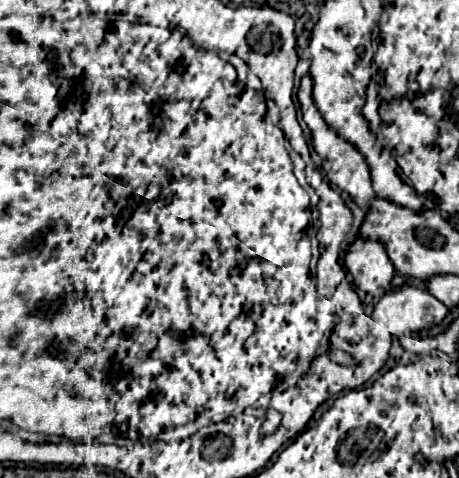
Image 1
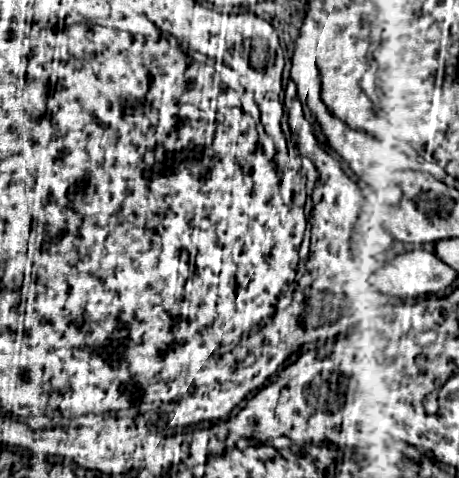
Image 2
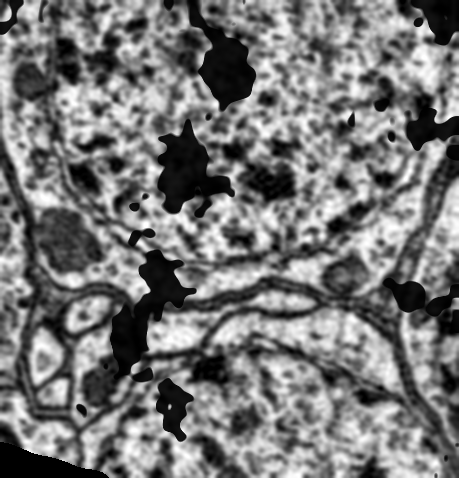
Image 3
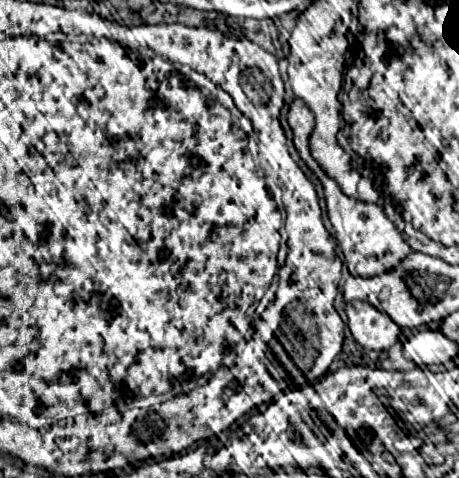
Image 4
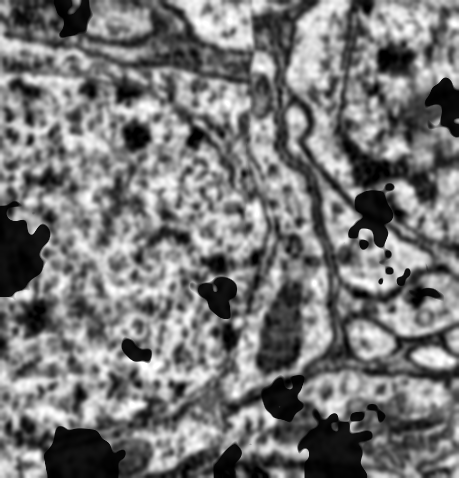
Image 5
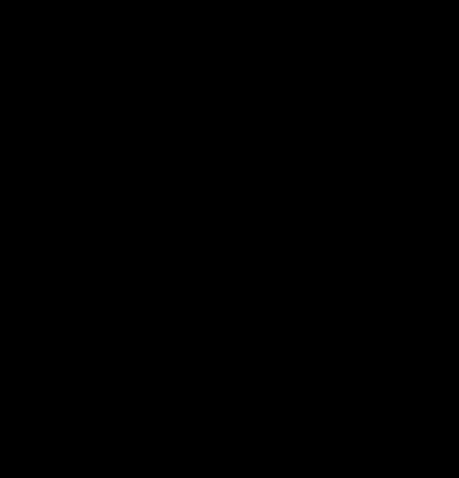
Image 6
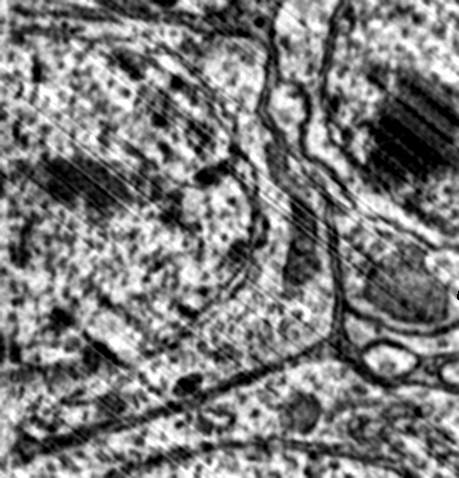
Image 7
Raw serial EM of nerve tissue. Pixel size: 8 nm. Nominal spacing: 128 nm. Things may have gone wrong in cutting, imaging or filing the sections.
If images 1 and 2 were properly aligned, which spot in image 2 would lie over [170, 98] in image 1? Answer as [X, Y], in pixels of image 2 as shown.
[153, 102]

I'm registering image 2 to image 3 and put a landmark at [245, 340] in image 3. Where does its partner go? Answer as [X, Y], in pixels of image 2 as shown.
[370, 106]

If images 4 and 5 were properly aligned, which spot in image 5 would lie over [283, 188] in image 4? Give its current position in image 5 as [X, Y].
[276, 188]

